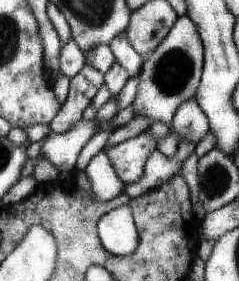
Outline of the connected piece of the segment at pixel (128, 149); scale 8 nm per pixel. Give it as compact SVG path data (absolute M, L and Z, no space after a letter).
M156 120L144 132L129 138L103 151L111 160L114 170L118 172L125 184L138 182L144 174L148 154L156 148L158 140L164 138L169 131L169 123Z

